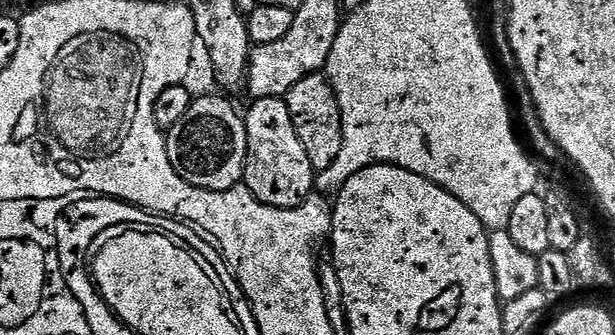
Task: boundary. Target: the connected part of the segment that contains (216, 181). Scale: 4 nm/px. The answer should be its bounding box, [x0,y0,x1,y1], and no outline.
[166,99,246,191]

